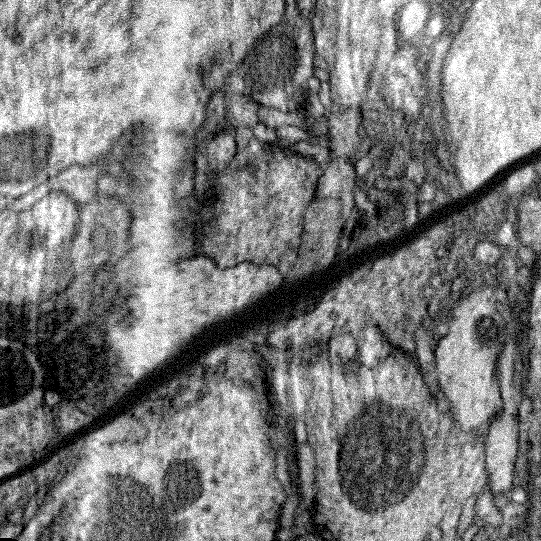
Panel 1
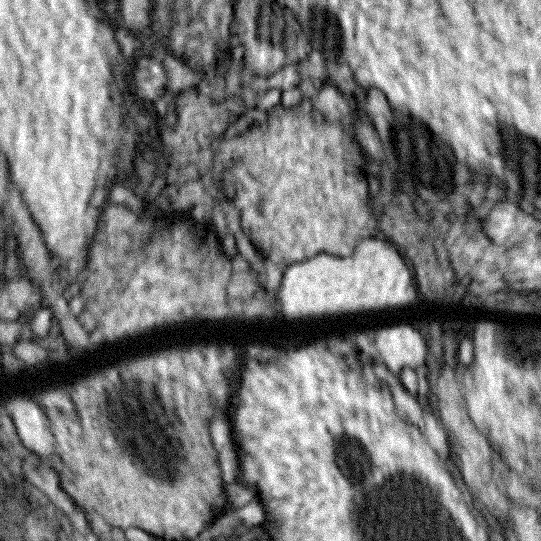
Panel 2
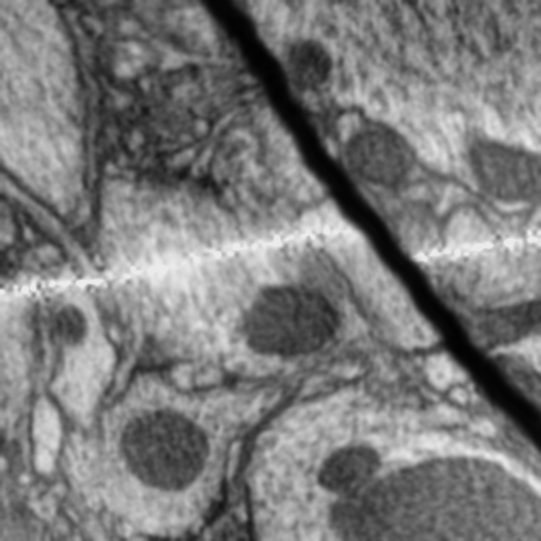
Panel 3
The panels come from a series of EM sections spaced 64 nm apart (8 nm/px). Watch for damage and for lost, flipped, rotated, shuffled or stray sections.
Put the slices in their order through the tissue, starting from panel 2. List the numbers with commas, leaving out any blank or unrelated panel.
2, 3, 1

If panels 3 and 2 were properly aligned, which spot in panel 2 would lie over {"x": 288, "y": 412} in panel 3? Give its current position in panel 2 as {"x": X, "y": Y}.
{"x": 253, "y": 381}

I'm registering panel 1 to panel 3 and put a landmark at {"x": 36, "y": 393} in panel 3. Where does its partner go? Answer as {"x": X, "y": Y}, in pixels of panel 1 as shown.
{"x": 515, "y": 413}

